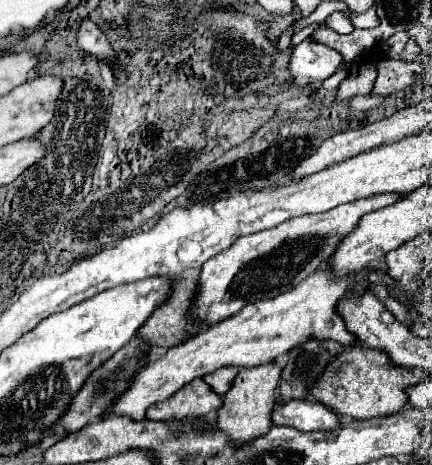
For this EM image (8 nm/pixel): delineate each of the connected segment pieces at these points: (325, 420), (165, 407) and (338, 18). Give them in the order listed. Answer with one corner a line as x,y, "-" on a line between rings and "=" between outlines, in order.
310,400
276,402
272,410
272,422
280,426
292,426
300,432
334,430
340,426
332,410
328,410
320,402
310,402
=
196,378
184,388
180,388
172,398
150,406
150,420
180,420
180,418
198,418
220,408
222,398
202,380
=
334,12
324,22
328,27
339,34
349,34
354,30
350,20
342,12

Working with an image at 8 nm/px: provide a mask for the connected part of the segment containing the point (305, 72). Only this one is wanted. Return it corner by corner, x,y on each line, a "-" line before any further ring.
306,38
292,52
290,72
294,76
296,86
318,84
330,78
338,70
340,62
342,54
330,50
322,42
312,42
312,38

